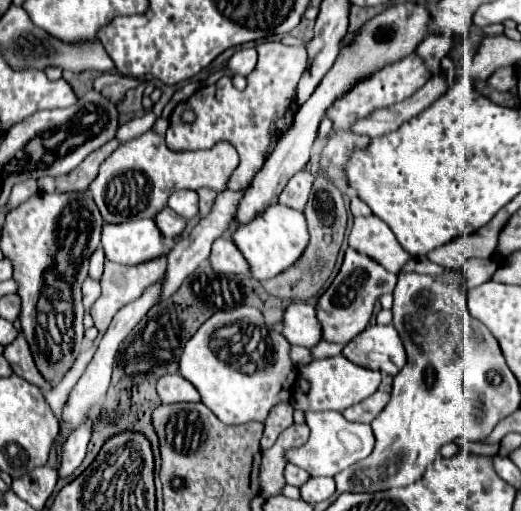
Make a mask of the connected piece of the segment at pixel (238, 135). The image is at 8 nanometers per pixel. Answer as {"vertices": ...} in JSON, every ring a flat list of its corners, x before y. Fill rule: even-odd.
{"vertices":[[263,41,257,45,259,49,259,61,257,67,247,77,247,89,237,91,233,87,230,77,221,77,217,83,197,89,187,101,179,103,169,121,167,129,167,147,171,151,197,151,197,149,209,149,217,141,229,141,235,143,235,149,241,157,239,167,231,175,229,189,231,191,243,191,249,187,255,173,263,167,267,155,273,151,271,139,275,139,275,131,283,127,287,131,293,123,293,117,297,113,294,102,295,83,303,77,307,71,307,51,303,47,289,47,281,41],[193,109,195,121,185,123,183,111]]}

